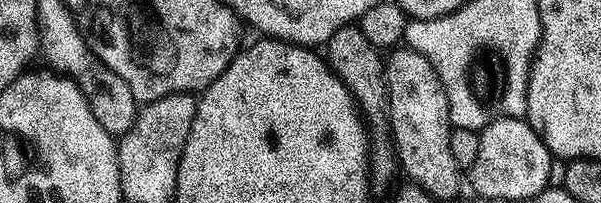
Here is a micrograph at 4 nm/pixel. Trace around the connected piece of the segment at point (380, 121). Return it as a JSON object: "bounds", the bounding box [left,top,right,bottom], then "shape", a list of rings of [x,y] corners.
{"bounds":[326,24,398,187],"shape":[[[356,24],[338,28],[338,32],[334,32],[334,36],[330,36],[330,40],[326,44],[327,50],[328,66],[348,86],[348,91],[351,92],[352,99],[360,107],[360,113],[366,119],[367,125],[373,131],[376,129],[380,133],[377,138],[375,135],[374,145],[370,150],[371,185],[373,187],[390,185],[389,187],[391,187],[393,185],[392,177],[398,174],[398,163],[388,135],[388,89],[384,79],[385,59],[382,57],[381,51],[374,44],[370,44],[370,40],[363,35],[359,25]]]}

